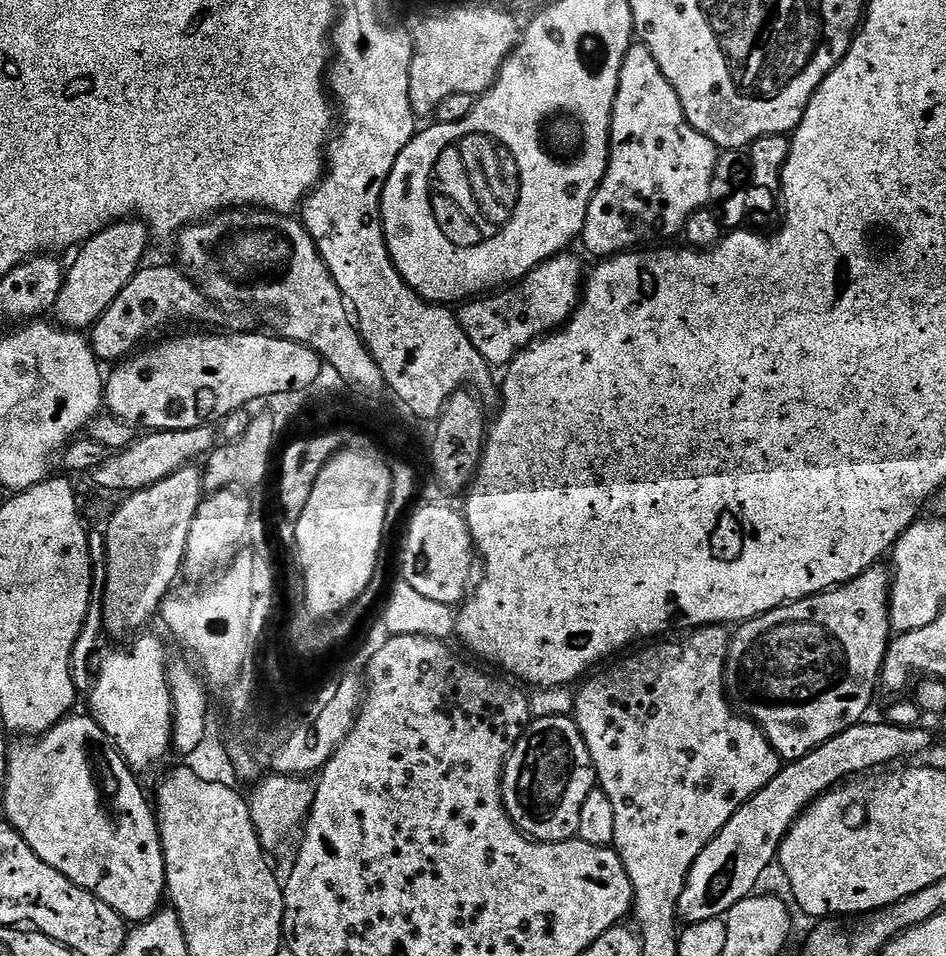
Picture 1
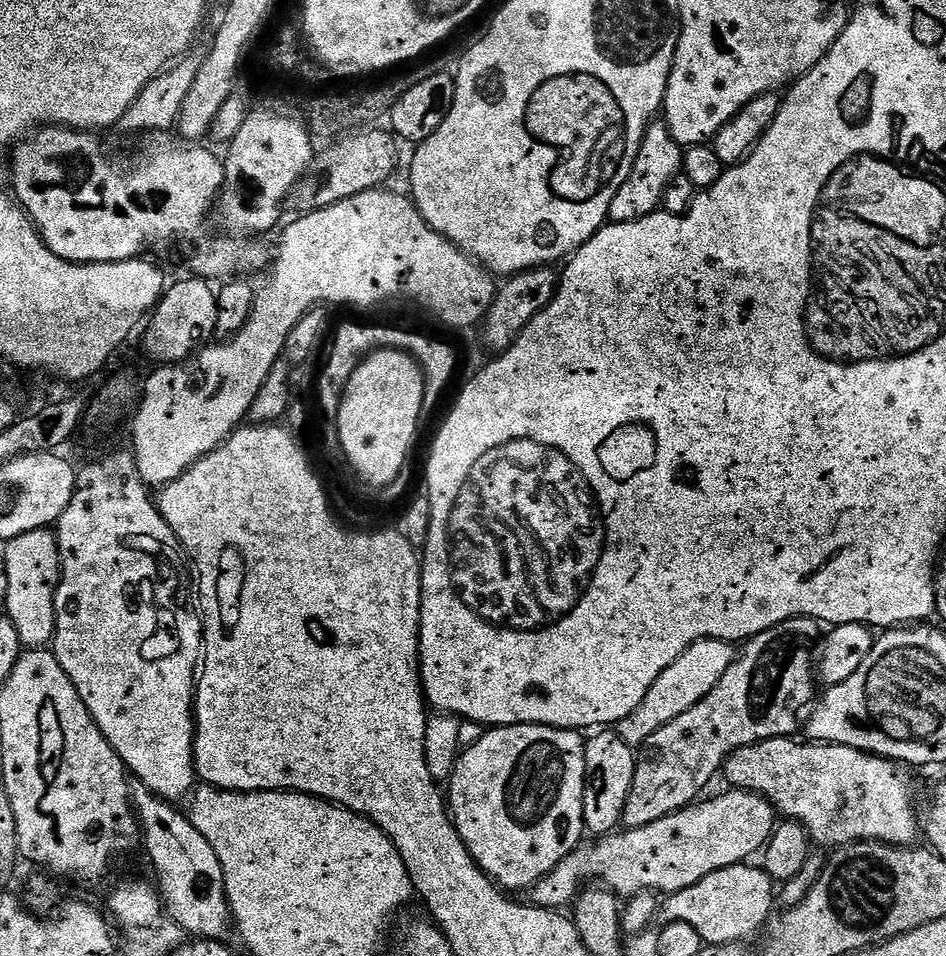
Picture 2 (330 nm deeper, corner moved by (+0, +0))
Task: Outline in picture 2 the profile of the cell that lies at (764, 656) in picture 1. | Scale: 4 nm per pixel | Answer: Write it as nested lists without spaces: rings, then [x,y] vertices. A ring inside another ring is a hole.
[[[797,618],[747,641],[730,670],[722,674],[722,682],[698,706],[690,706],[686,714],[678,714],[674,722],[666,722],[662,730],[646,738],[639,749],[634,782],[626,798],[623,827],[650,826],[650,822],[688,807],[718,776],[734,750],[779,736],[795,737],[795,732],[802,728],[799,712],[803,713],[813,703],[818,692],[814,673],[821,640],[822,628],[817,621]]]

